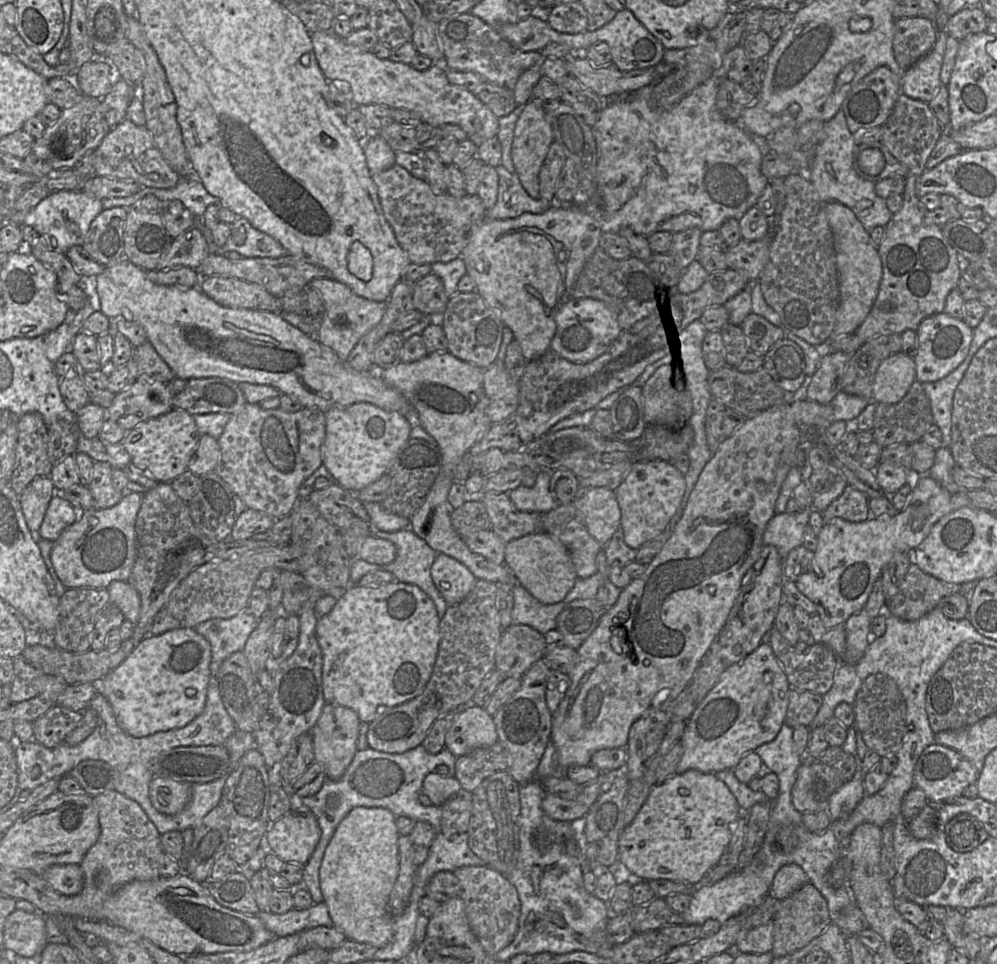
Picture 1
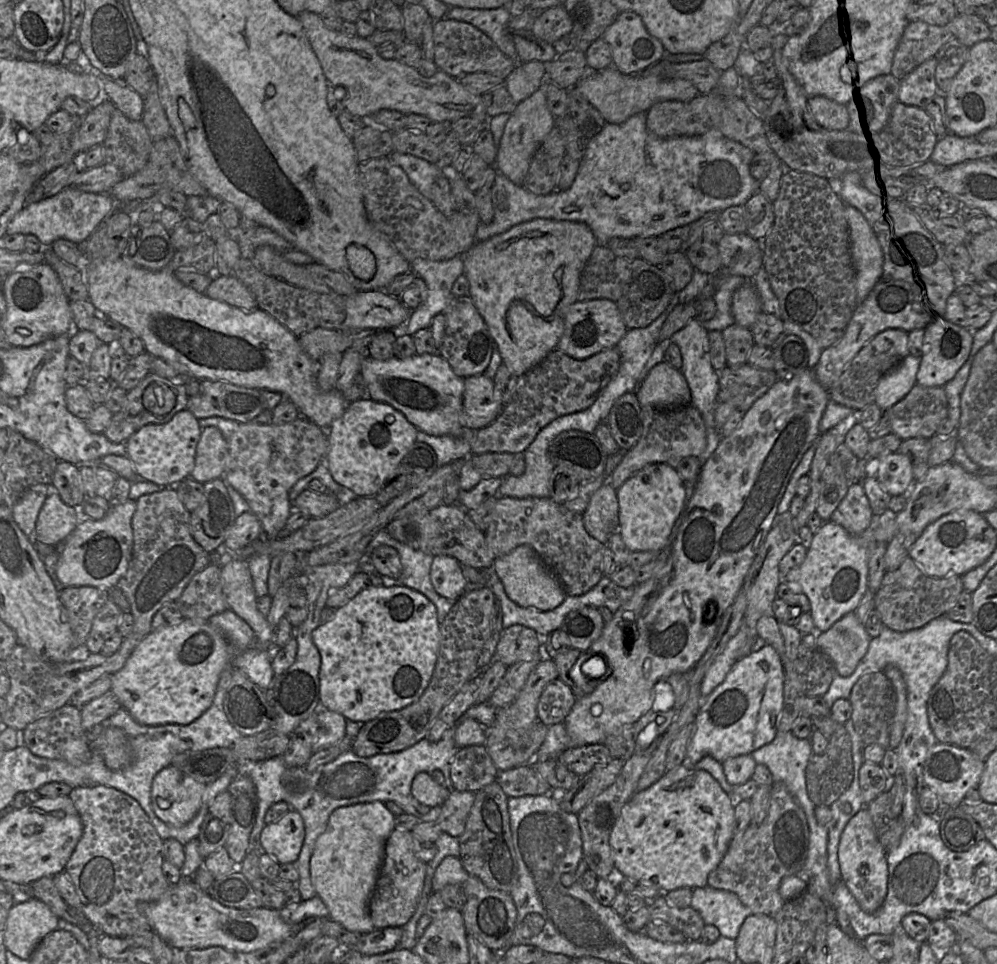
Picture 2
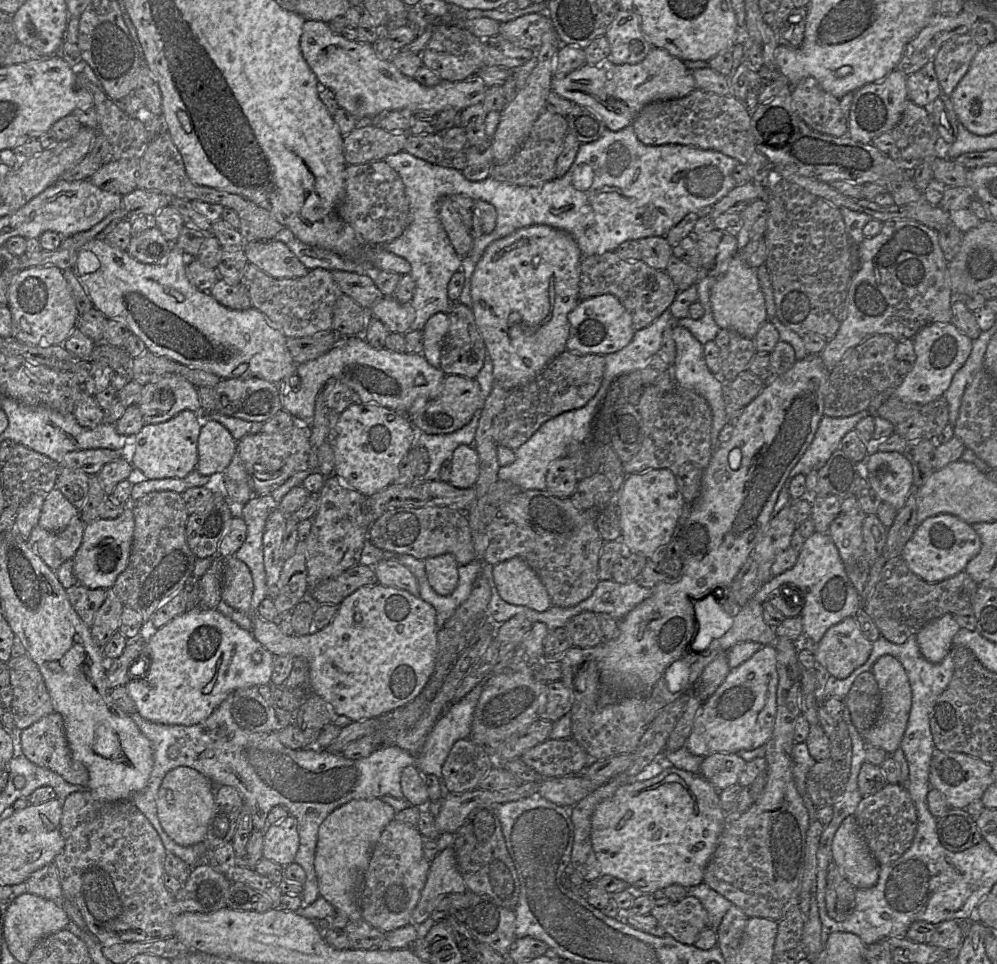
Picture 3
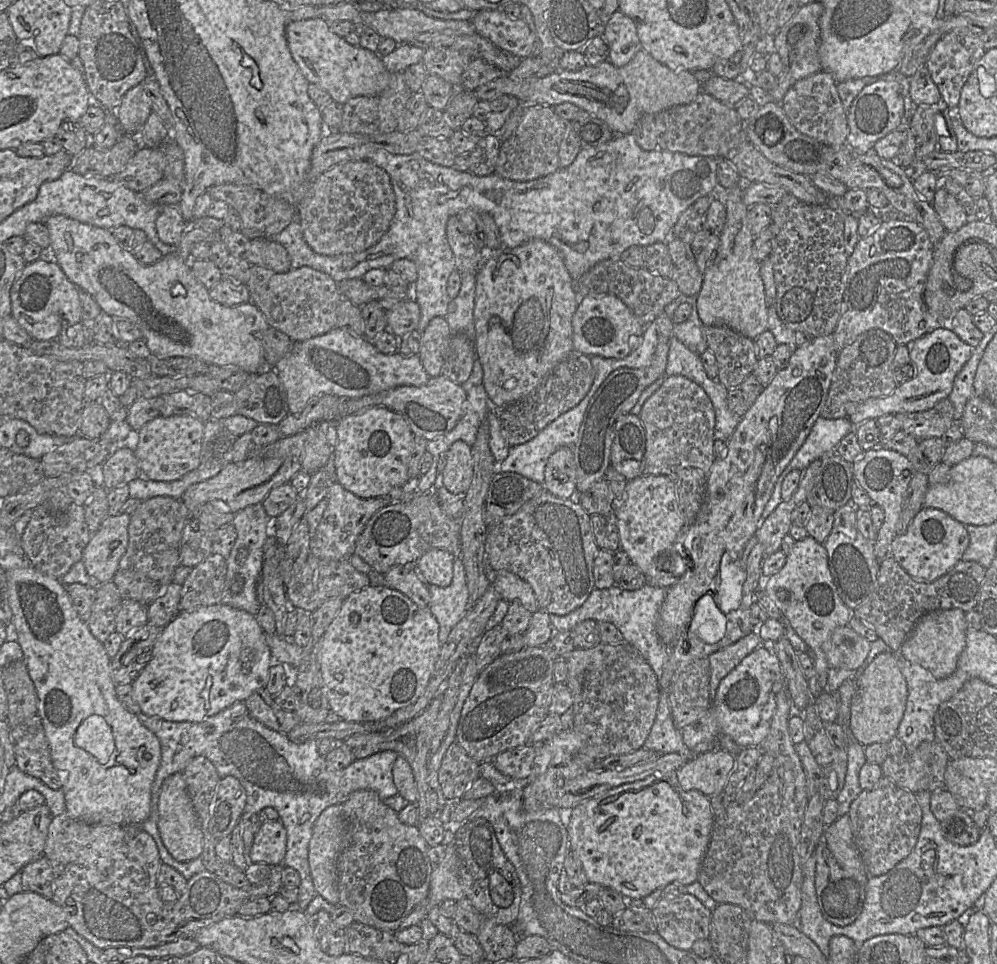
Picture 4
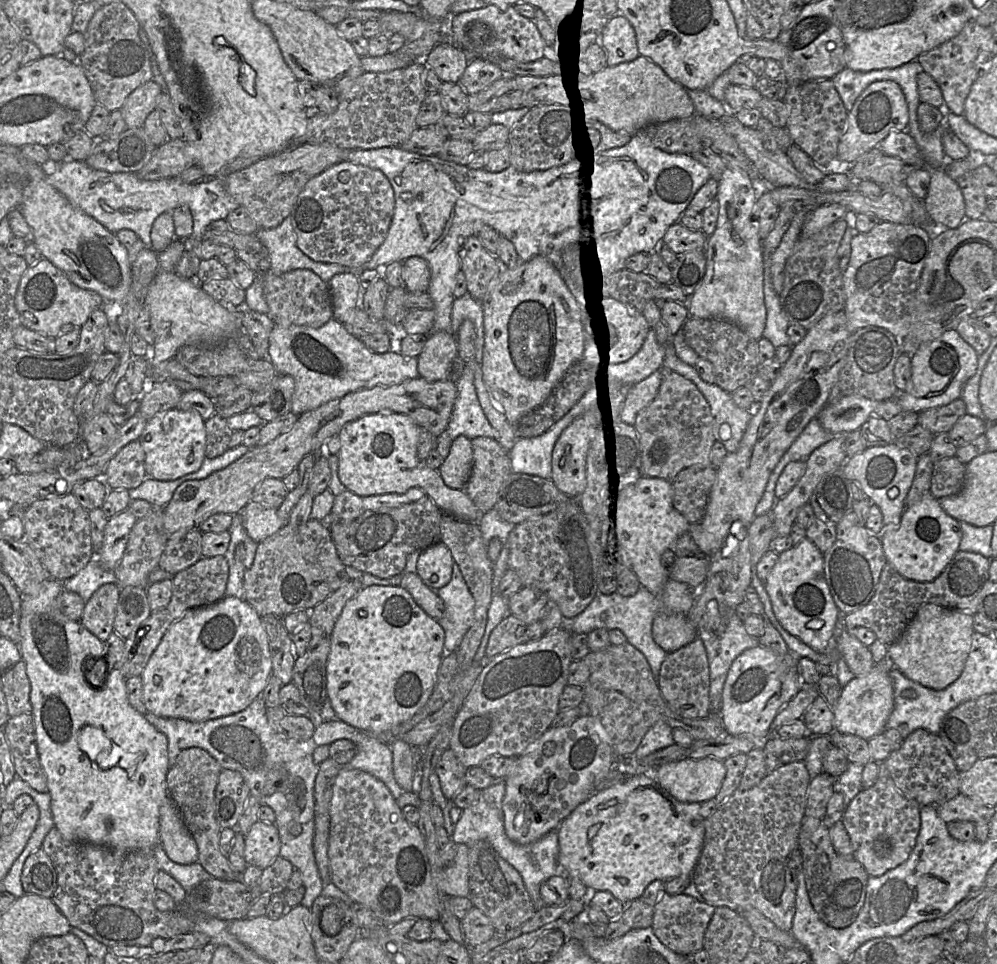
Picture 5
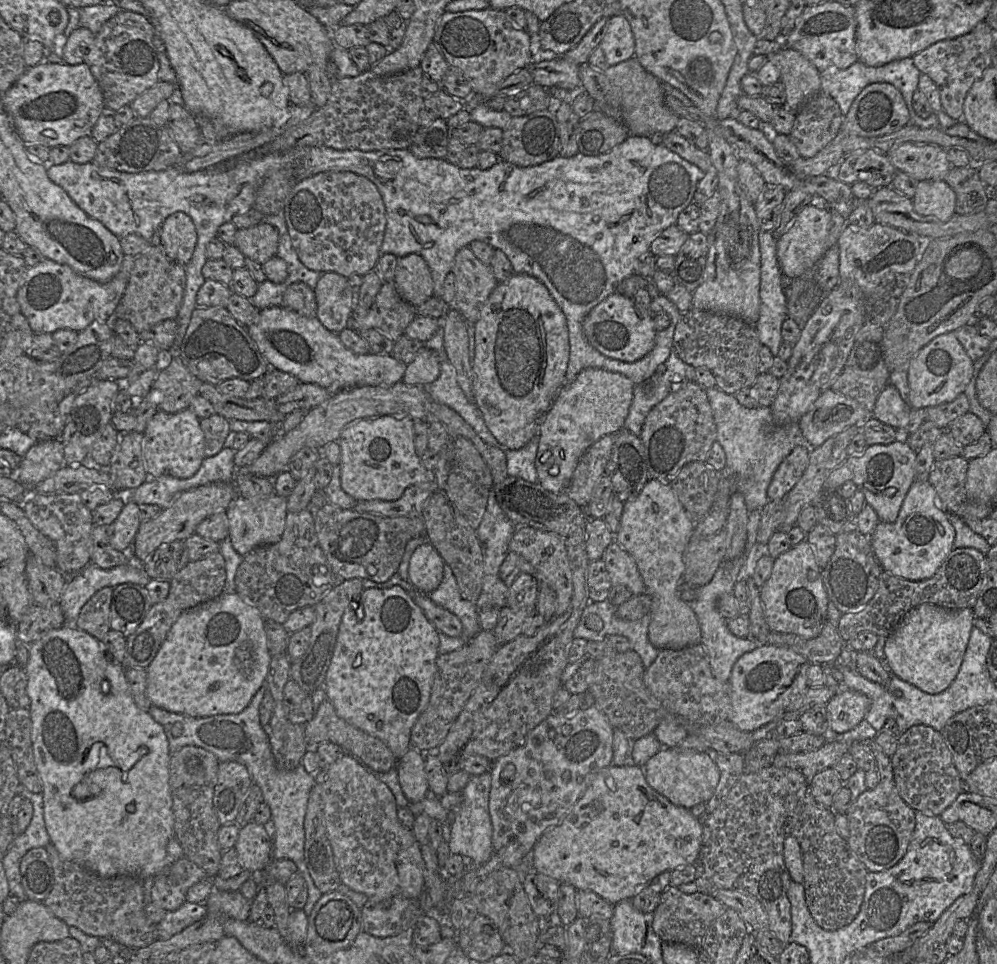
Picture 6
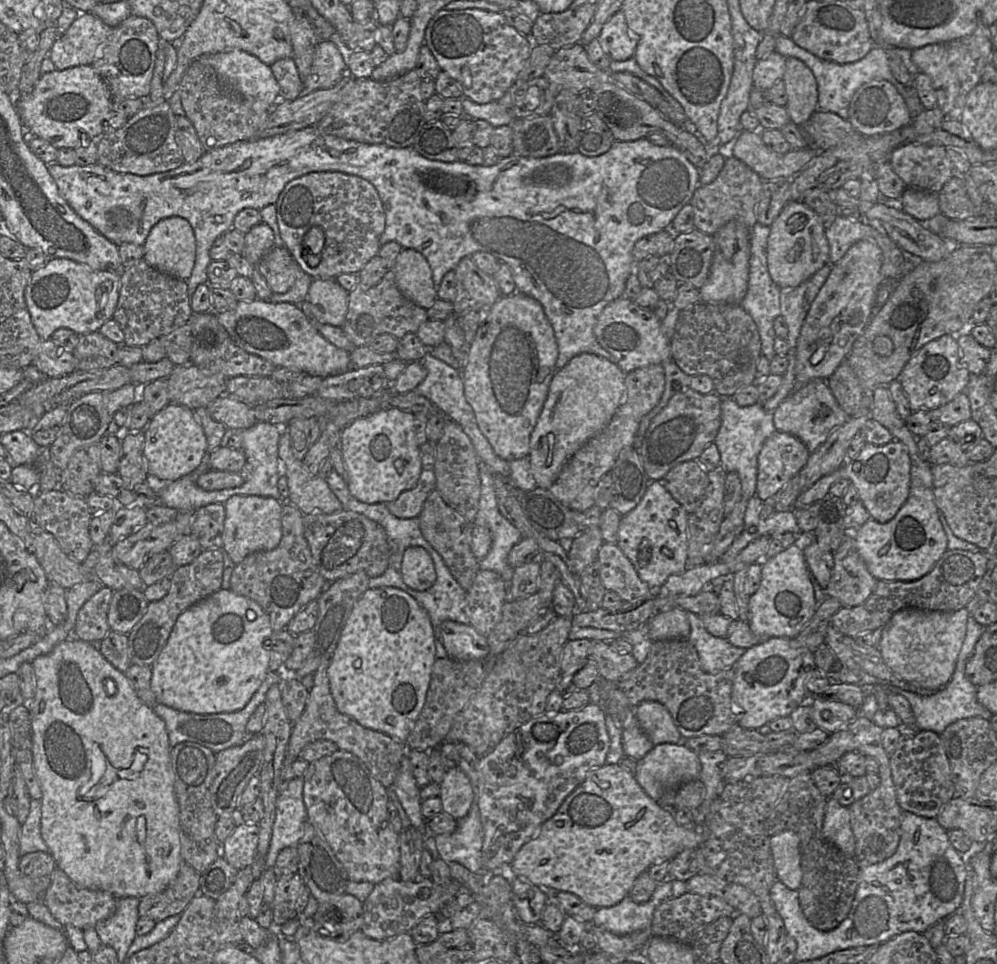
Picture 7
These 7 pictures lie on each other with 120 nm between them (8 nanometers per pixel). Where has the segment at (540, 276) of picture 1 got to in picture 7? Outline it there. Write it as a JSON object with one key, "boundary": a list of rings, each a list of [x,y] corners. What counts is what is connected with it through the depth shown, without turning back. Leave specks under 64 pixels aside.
{"boundary":[[[516,292],[501,296],[476,331],[462,368],[465,397],[495,454],[510,462],[529,455],[530,436],[557,372],[558,345],[542,305]]]}

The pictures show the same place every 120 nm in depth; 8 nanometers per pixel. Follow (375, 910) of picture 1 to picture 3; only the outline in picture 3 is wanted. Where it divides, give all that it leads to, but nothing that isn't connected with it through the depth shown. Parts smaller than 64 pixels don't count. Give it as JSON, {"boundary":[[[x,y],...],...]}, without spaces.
{"boundary":[[[381,799],[354,800],[335,809],[319,826],[314,855],[319,895],[351,921],[362,919],[358,895],[363,875],[374,846],[395,814],[396,811]]]}

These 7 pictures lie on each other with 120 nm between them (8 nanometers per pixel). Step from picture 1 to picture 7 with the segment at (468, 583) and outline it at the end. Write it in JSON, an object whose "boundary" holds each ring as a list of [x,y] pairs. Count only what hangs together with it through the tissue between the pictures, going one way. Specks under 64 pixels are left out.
{"boundary":[[[411,546],[404,551],[400,575],[403,582],[416,591],[429,589],[437,578],[432,557],[420,546]]]}

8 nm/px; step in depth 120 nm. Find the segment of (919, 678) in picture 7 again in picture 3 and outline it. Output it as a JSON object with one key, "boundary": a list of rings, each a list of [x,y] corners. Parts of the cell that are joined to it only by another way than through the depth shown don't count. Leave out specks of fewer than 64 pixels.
{"boundary":[[[944,614],[924,625],[916,634],[918,647],[931,663],[941,662],[953,647],[953,637],[960,626],[953,614]]]}

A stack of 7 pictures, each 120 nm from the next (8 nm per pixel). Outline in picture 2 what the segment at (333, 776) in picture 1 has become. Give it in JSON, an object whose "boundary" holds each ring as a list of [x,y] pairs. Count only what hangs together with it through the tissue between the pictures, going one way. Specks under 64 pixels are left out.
{"boundary":[[[321,707],[317,720],[318,732],[312,746],[313,753],[339,743],[346,736],[347,719],[342,714]]]}

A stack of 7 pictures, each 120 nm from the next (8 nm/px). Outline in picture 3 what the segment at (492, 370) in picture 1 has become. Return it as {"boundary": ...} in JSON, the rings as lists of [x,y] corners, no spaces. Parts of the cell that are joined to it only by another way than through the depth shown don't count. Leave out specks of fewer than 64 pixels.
{"boundary":[[[446,375],[440,384],[440,391],[433,399],[418,398],[406,413],[415,428],[426,434],[448,434],[461,429],[482,407],[479,383],[459,375]]]}

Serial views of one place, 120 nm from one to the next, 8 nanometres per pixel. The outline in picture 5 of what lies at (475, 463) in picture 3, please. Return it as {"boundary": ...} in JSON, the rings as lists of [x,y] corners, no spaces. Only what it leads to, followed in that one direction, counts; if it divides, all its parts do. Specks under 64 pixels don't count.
{"boundary":[[[456,436],[452,439],[447,456],[438,468],[444,484],[451,489],[464,489],[471,469],[469,438]]]}

